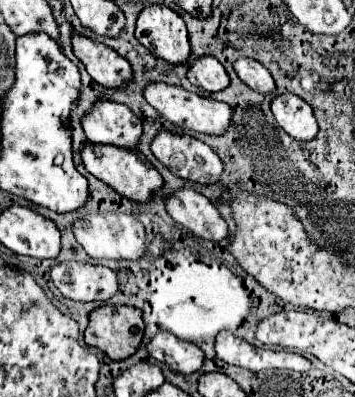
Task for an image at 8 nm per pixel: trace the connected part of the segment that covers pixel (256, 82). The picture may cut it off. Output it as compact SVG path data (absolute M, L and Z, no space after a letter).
M239 58L235 62L235 72L239 74L239 78L255 92L259 94L271 94L275 92L275 82L271 78L271 74L267 72L265 66L261 66L259 62L251 60L251 58Z

